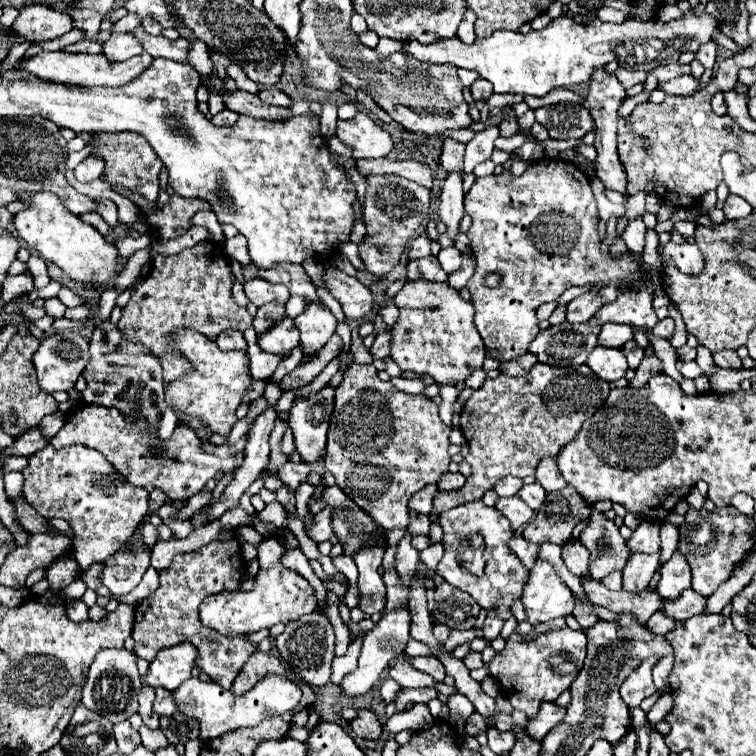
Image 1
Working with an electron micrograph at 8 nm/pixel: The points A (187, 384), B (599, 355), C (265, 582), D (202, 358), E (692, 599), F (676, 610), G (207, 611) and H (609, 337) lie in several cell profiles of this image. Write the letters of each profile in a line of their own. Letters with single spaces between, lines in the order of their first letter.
A D
B
C G
E F
H

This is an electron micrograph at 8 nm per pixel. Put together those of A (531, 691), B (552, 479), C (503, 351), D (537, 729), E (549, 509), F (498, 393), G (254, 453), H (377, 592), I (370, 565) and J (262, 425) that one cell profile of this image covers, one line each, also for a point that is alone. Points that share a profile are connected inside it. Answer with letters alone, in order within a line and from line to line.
A
B
C
D
E
F
G J
H I

